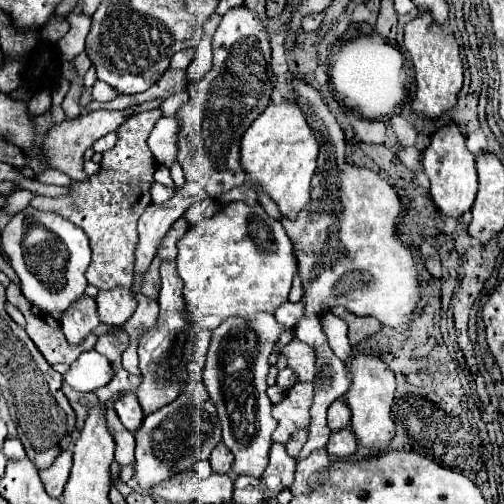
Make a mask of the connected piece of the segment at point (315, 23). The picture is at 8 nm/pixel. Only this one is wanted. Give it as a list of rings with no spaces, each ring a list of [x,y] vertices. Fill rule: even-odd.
[[[314,13],[314,15],[306,17],[306,19],[304,19],[304,23],[302,23],[302,31],[306,31],[306,33],[316,31],[316,29],[320,27],[322,19],[324,19],[324,13]]]

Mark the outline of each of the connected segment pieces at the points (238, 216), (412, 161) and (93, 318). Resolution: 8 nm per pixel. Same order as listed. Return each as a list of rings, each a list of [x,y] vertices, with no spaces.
[[[234,201],[214,217],[208,217],[189,227],[186,235],[176,243],[176,247],[178,247],[176,263],[178,273],[184,281],[182,293],[188,303],[190,317],[204,329],[216,329],[228,317],[254,319],[256,313],[260,311],[274,313],[276,307],[280,307],[288,299],[292,277],[298,269],[292,241],[286,235],[282,223],[268,217],[260,205],[248,207],[244,201]]]
[[[400,147],[398,149],[398,157],[400,157],[400,161],[408,167],[408,169],[416,169],[416,163],[418,163],[418,159],[420,159],[420,153],[416,151],[416,147]]]
[[[82,295],[68,311],[64,311],[60,325],[70,343],[80,343],[96,325],[100,325],[96,301],[88,295]]]

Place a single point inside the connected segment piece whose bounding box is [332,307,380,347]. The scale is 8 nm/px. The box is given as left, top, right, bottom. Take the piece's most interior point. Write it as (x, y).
(358, 327)

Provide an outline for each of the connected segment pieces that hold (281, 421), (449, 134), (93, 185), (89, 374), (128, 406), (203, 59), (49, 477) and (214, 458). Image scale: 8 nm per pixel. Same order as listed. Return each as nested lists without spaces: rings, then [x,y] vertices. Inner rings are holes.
[[[296,383],[290,389],[286,389],[284,399],[272,407],[272,417],[278,421],[278,427],[272,433],[272,439],[276,443],[286,443],[294,431],[310,425],[312,397],[312,383]]]
[[[446,125],[434,133],[432,143],[422,153],[422,165],[430,179],[432,201],[442,215],[462,217],[466,211],[470,211],[478,189],[476,157],[466,149],[466,139],[456,125]]]
[[[152,109],[126,119],[122,127],[116,129],[116,145],[110,151],[102,153],[100,169],[88,177],[88,183],[72,183],[70,193],[60,197],[46,197],[34,193],[34,197],[30,199],[32,207],[56,211],[64,219],[76,223],[88,235],[92,263],[88,265],[86,279],[98,289],[130,287],[134,281],[134,253],[138,243],[136,221],[152,203],[150,187],[154,185],[152,175],[156,169],[154,155],[150,153],[146,139],[160,117],[162,111]]]
[[[84,351],[64,373],[64,383],[76,391],[94,391],[112,379],[112,367],[100,353]]]
[[[134,393],[124,395],[122,399],[118,399],[114,403],[114,409],[116,409],[120,421],[124,423],[124,427],[128,427],[134,433],[140,429],[140,423],[144,421],[144,411],[142,411],[142,407],[140,407]]]
[[[204,35],[202,41],[200,41],[200,45],[196,47],[196,57],[192,59],[192,63],[190,63],[188,71],[186,71],[188,85],[190,85],[192,81],[200,80],[200,77],[202,77],[204,73],[208,73],[208,71],[212,69],[212,43],[210,43],[210,41],[212,41],[212,39],[210,39],[208,35]]]
[[[62,451],[62,455],[58,455],[48,469],[38,471],[50,497],[58,499],[62,495],[64,483],[68,481],[70,475],[70,467],[72,467],[72,451]]]
[[[218,443],[218,447],[210,453],[210,463],[212,463],[212,469],[216,473],[232,473],[232,455],[228,451],[228,447],[224,447],[224,443]]]

